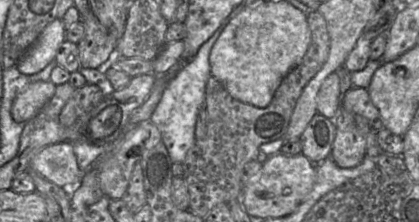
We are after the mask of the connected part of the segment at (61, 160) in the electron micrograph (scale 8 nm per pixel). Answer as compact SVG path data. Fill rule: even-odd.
M70 142L43 148L32 158L29 168L60 187L79 182L83 176Z

